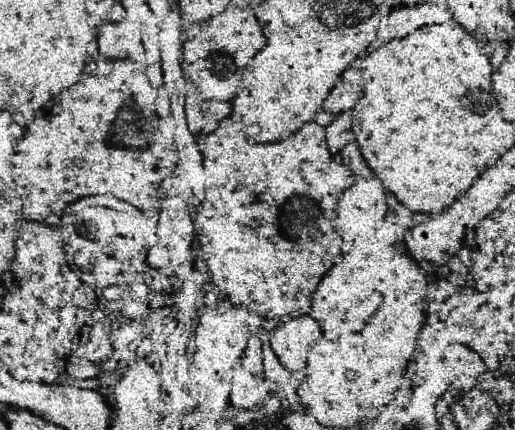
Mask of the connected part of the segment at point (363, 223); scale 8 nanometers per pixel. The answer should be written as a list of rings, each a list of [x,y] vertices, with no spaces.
[[[377,177],[357,179],[339,197],[339,231],[343,237],[371,233],[387,211],[387,189]]]

